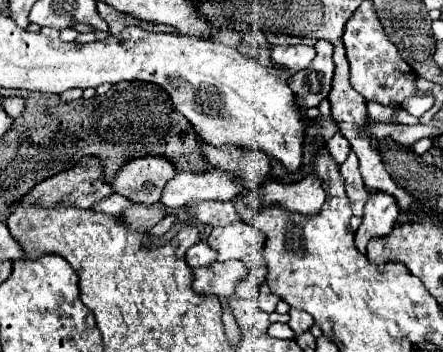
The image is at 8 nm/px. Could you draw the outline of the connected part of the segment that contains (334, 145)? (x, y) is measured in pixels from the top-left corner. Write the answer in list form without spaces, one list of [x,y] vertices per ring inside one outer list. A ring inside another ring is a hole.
[[[336,133],[336,135],[326,143],[326,147],[328,147],[328,153],[332,155],[332,159],[336,159],[336,163],[342,163],[342,161],[346,159],[348,151],[350,151],[350,145],[348,145],[348,141],[342,137],[342,133]]]

